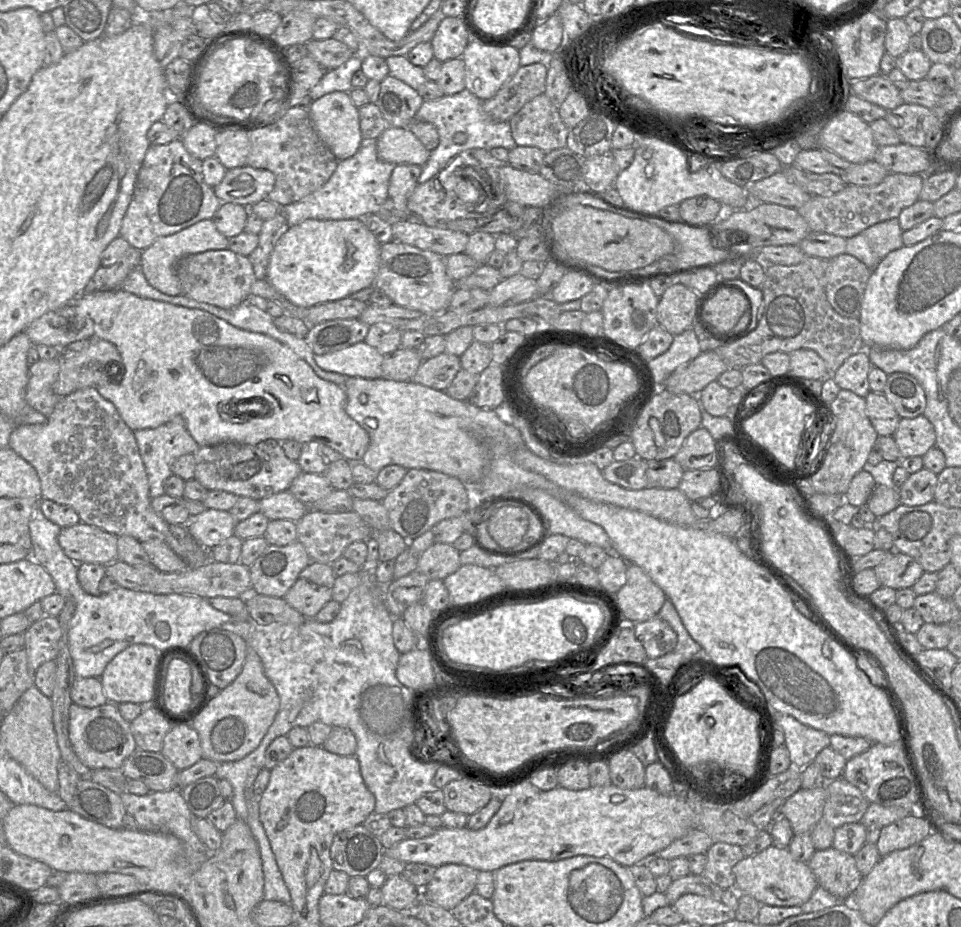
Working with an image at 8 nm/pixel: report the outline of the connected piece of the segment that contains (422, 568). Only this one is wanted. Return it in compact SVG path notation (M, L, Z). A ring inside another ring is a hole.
M435 542L419 556L417 571L430 580L444 580L460 566L460 551L452 544Z

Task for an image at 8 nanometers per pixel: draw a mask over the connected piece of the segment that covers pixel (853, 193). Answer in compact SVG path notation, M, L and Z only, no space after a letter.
M889 173L879 184L873 186L859 186L847 184L841 191L831 195L811 195L811 198L799 208L800 215L806 220L811 232L825 232L846 239L859 235L867 228L879 222L898 218L907 207L919 200L924 176L918 174Z

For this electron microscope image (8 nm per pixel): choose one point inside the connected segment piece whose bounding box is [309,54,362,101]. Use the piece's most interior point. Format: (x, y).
(339, 79)

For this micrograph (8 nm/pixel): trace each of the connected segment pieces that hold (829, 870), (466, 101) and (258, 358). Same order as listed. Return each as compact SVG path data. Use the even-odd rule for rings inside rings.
M833 847L816 850L807 864L815 875L818 886L843 901L850 902L851 895L863 879L854 855Z
M468 89L452 94L444 95L434 100L424 100L420 109L414 116L414 120L432 123L439 134L438 146L430 151L429 158L422 167L418 183L422 184L443 169L451 159L460 152L470 148L483 148L490 150L495 147L503 147L511 150L517 146L512 137L509 121L495 121L484 111L484 100L478 98ZM457 132L464 132L467 140L462 144L454 142L453 138Z
M122 288L112 291L82 294L68 306L73 306L74 309L80 308L81 313L85 313L85 315L88 315L92 319L94 326L93 336L111 342L118 349L124 365L124 373L119 366L115 367L114 365L114 373L109 374L109 376L115 377L120 373L122 374L122 379L119 382L109 381L104 385L97 386L96 389L103 398L114 404L121 418L132 431L157 428L174 417L180 416L184 420L189 434L200 447L216 445L223 442L257 445L267 439L274 439L281 443L289 439L295 440L300 444L318 440L339 452L350 463L361 461L369 446L369 434L345 411L347 397L343 386L318 377L313 369L290 347L268 335L237 328L207 311L142 298ZM236 408L242 411L241 418L232 417L227 414L227 410L234 410Z

